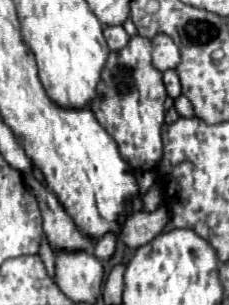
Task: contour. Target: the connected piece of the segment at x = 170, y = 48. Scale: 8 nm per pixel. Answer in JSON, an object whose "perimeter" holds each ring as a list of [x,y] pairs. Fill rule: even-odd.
{"perimeter":[[[157,34],[151,42],[153,42],[153,66],[161,72],[177,68],[181,60],[177,44],[167,34]]]}

